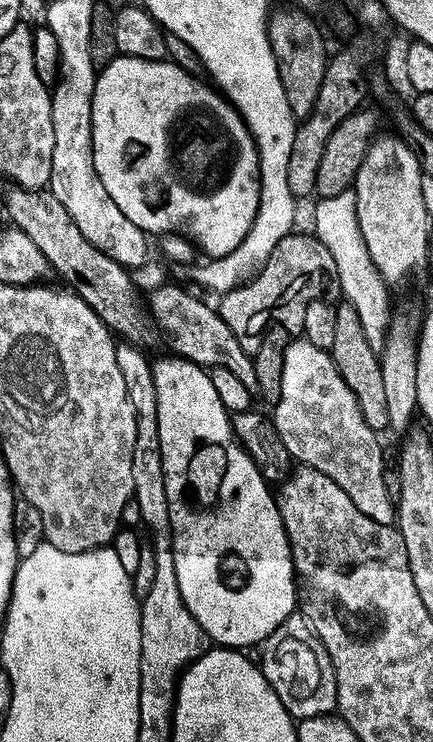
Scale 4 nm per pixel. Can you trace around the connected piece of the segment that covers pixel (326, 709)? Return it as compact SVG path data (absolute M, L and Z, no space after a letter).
M294 614L262 645L264 664L262 671L270 686L282 698L282 706L291 714L293 720L299 722L330 716L337 711L338 682L334 674L334 666L330 662L330 654L326 646L316 636L316 631L308 625L305 616Z

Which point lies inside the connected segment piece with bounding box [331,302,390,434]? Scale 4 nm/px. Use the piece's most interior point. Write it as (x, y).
(361, 367)

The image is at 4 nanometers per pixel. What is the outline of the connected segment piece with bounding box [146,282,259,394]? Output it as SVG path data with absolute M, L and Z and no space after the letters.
M169 282L164 288L147 297L146 307L156 327L166 337L167 342L169 340L172 343L171 351L181 360L188 360L205 370L213 368L230 370L230 374L235 374L246 386L246 390L254 394L259 393L253 353L242 350L242 342L238 342L234 330L226 326L226 322L213 305L211 308L206 301L191 296L175 282Z

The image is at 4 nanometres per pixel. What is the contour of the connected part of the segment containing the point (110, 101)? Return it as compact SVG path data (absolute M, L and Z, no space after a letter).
M120 56L117 60L103 69L96 78L96 93L94 94L94 156L96 169L102 178L102 184L114 198L118 210L134 222L146 234L160 232L159 234L179 234L187 236L201 253L204 252L208 258L229 256L238 250L247 237L251 227L254 226L255 216L259 212L260 196L260 158L259 150L256 148L256 140L252 131L245 123L243 116L235 107L211 83L203 84L196 76L191 76L184 68L179 68L173 62L146 62L138 58Z

